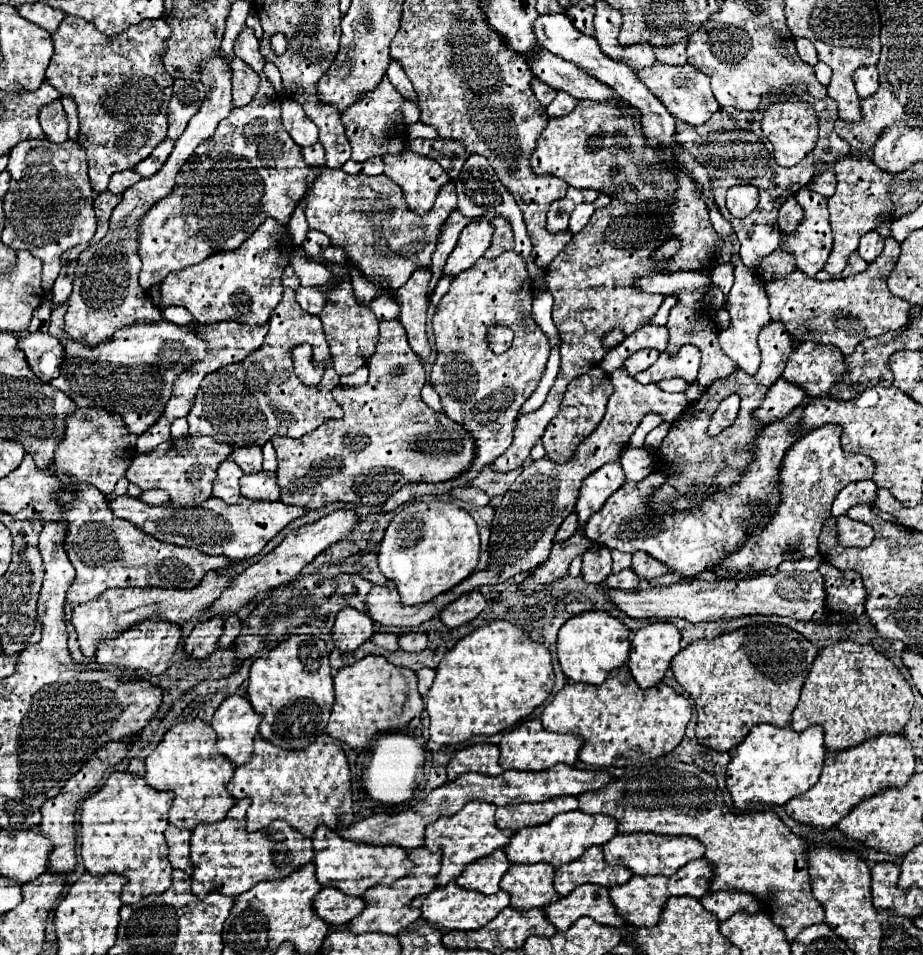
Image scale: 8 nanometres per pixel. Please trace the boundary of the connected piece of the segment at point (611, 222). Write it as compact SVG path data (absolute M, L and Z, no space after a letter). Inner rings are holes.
M668 162L664 164L676 178L678 188L674 194L668 194L666 200L630 204L622 202L616 192L612 196L612 202L604 208L598 208L586 228L574 234L572 242L568 242L564 250L550 262L546 270L546 288L554 296L552 318L562 336L560 372L546 402L538 410L522 414L520 420L516 420L514 442L500 458L494 460L496 470L514 470L530 458L532 446L542 438L548 422L558 414L564 388L570 384L572 378L590 372L592 366L598 366L608 354L608 348L602 344L608 332L618 328L620 332L630 336L654 318L664 302L664 296L642 292L634 286L636 278L658 272L696 272L704 270L706 266L718 264L724 238L712 228L708 206L696 192L698 184L690 180L682 170L670 168ZM670 238L676 238L680 242L680 250L664 262L652 260L652 252Z

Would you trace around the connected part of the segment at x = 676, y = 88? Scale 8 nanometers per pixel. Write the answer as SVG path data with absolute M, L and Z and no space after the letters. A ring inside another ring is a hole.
M656 62L654 66L640 70L638 76L640 76L640 80L644 80L644 84L648 84L648 88L652 88L652 94L668 108L668 112L674 118L684 120L684 122L688 122L692 126L704 124L720 108L714 94L712 94L708 76L700 74L698 68L692 68L690 64L666 66L666 64Z

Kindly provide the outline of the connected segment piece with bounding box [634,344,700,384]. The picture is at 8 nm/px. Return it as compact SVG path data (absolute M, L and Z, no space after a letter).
M682 346L676 354L662 352L660 358L644 372L634 378L640 384L660 382L664 378L684 378L688 382L696 382L696 372L700 366L700 350L696 346Z

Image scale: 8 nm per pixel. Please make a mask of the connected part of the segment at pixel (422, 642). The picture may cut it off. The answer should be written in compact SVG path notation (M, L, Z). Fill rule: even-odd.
M406 632L406 634L400 634L398 644L406 652L424 650L426 648L426 634L424 632Z

